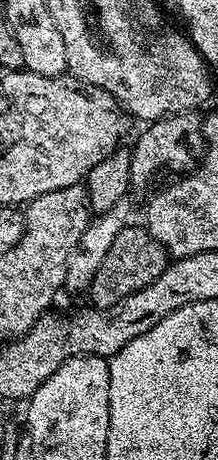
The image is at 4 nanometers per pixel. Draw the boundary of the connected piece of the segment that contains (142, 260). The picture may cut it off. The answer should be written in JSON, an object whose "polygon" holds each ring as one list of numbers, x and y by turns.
{"polygon":[[130,224,115,236,115,244,111,244,107,256,103,256,103,264,99,264,99,272,91,280,87,297,97,308,112,308,121,305,122,300,131,296,139,288,147,288,165,271,171,259,164,248,152,236,144,225]]}

